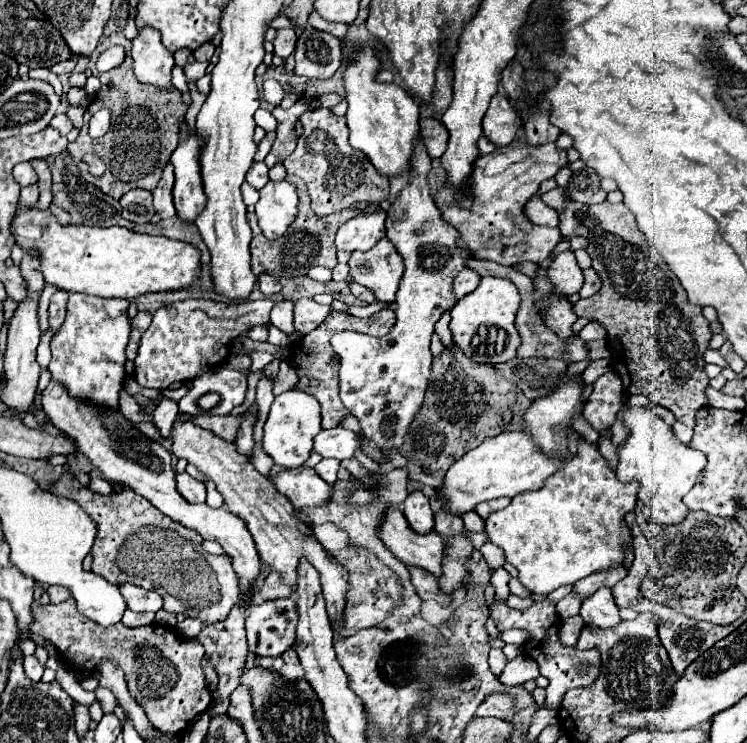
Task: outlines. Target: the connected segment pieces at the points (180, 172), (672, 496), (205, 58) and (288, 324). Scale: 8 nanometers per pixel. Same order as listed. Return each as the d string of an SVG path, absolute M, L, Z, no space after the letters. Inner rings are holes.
M182 123L180 145L172 153L170 163L174 165L174 207L182 221L192 223L206 207L206 195L200 179L200 139L196 133L188 135L186 123Z
M620 409L618 413L626 427L630 429L630 437L622 443L624 449L618 451L618 467L616 477L622 483L636 481L640 483L638 499L650 509L650 517L658 525L678 525L686 519L688 507L682 497L694 487L698 473L706 467L706 457L700 451L694 451L682 443L678 443L672 435L672 429L662 423L652 411L638 409Z
M204 43L193 52L193 56L197 61L210 62L215 49L216 47L212 43Z
M280 301L274 305L272 315L270 315L270 323L274 327L278 327L280 331L284 331L286 335L294 333L294 323L292 323L292 303L290 301Z

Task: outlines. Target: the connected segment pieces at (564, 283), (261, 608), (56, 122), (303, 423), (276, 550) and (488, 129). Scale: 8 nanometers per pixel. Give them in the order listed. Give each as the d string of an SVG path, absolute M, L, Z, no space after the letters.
M564 251L564 253L558 253L550 267L548 267L548 277L550 281L558 287L558 291L562 295L572 295L572 293L578 293L582 283L584 283L584 277L582 277L582 269L578 267L576 263L576 257L572 251Z
M272 599L250 605L244 623L250 653L276 657L290 649L296 635L296 619L292 599Z
M60 113L50 121L50 125L54 129L58 129L62 135L68 135L70 129L72 129L72 121L68 119L68 115L60 115Z
M290 389L282 395L278 395L270 407L268 419L264 423L264 437L262 437L262 449L268 453L276 465L284 469L294 469L304 465L304 461L310 457L312 441L322 431L320 427L320 405L318 401L298 389Z
M176 419L172 439L174 439L174 445L172 445L174 455L178 459L180 457L186 459L188 463L196 465L204 475L208 475L216 483L218 491L222 493L226 509L232 511L236 517L240 517L246 523L248 531L254 537L256 549L260 553L260 561L272 567L274 571L282 573L284 583L296 587L296 567L298 567L298 561L306 557L318 569L322 577L322 589L324 589L324 599L326 599L330 621L340 617L344 611L344 595L348 589L348 571L340 567L322 549L322 545L312 537L310 527L296 517L292 503L282 493L278 493L274 483L268 477L260 475L252 467L250 459L236 451L234 443L222 441L220 437L196 427L190 421Z
M494 95L490 99L488 111L482 119L484 137L490 143L494 143L496 147L504 147L504 145L512 143L518 129L520 129L520 119L518 119L514 107L510 105L510 101L506 97Z

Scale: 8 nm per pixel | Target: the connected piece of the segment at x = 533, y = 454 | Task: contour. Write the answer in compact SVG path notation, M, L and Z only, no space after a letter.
M504 431L492 439L484 439L476 449L468 451L460 461L456 461L446 477L444 477L444 487L440 489L442 497L446 501L442 501L442 509L450 511L452 515L460 515L460 513L466 513L466 511L474 511L474 507L482 501L488 501L488 499L496 499L496 497L516 497L518 493L524 493L524 491L536 491L540 487L544 487L544 481L556 473L556 469L562 467L562 459L552 459L548 455L542 455L540 447L534 445L532 437L526 433L526 431Z

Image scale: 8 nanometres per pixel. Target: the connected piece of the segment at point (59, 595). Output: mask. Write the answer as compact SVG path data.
M51 585L47 592L51 603L60 603L60 601L66 601L72 596L68 589L61 589L59 585Z

